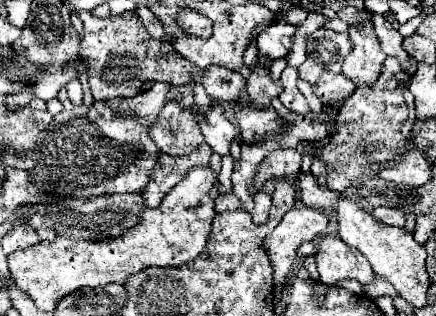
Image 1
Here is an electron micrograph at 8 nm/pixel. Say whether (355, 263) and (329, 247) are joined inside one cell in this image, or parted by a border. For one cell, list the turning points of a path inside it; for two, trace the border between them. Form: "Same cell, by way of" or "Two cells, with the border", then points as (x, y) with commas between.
Same cell, by way of (337, 261)

